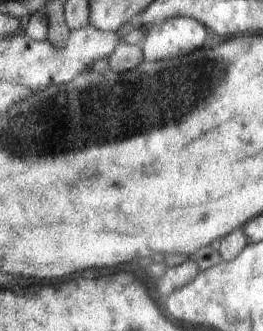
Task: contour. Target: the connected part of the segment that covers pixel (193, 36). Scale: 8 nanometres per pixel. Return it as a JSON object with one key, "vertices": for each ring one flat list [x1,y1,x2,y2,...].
{"vertices":[[179,16,149,27,143,51,150,62,170,60,205,48,206,25,189,16]]}

